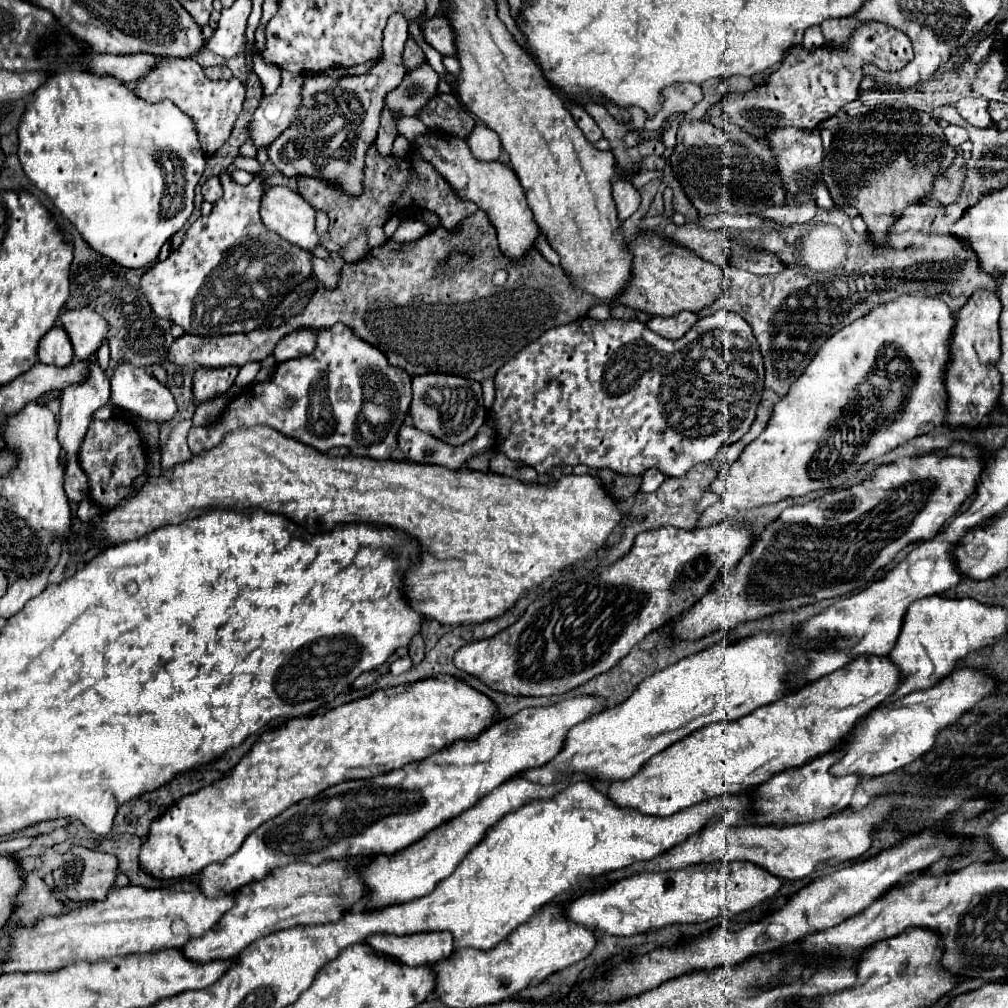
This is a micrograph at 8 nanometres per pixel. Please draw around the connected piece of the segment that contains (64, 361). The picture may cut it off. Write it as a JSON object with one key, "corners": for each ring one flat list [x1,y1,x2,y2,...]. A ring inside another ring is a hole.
{"corners":[[52,327,38,345,38,361,46,363,46,365,58,365,58,367,66,367,70,365,74,359,74,351,70,345,70,339,66,335,64,329,60,327]]}

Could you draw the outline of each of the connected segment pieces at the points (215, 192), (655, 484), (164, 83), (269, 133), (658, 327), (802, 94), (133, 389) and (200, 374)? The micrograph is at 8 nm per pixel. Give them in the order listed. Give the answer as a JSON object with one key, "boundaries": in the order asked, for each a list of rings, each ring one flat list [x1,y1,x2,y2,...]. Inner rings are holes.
{"boundaries":[[[210,177,210,179,202,185,202,195,204,195,204,201,216,203,216,201,222,197,222,185,220,185,220,179,218,179,218,177]],[[648,469,648,471,642,475,640,491,644,491,644,493,652,493,652,491,656,491,656,489,662,485,664,479,666,479,666,477,664,477,658,469]],[[164,57,158,65,154,65,154,71,140,77,134,87,136,97,142,97,148,103,158,103,168,99,182,113,186,113,198,129,198,137,202,141,202,153,206,153,206,157,214,155,230,137,232,125,244,103,244,95,246,95,244,91,246,91,244,83,240,79,210,81,196,61,174,59,174,57]],[[284,69,280,71,282,75,282,81,278,85,278,89,272,93,272,95,264,95,258,109,254,111,252,119,250,119,250,139,254,143,256,149,260,147,268,147,284,129,290,127,290,123,294,121,296,117,296,109,300,107,300,75,298,73,286,73]],[[682,311,680,315,676,313,672,317,652,317,648,321,648,327,664,339,680,339,686,333,686,329,690,329,696,321,698,321,696,313]],[[872,21,860,25,844,47,820,47,816,51,804,51,802,47,790,49,780,69,774,71,762,87,754,87,742,97,730,95,730,99,722,103,726,105,726,117,756,139,764,139,774,129,788,125,814,129,820,121,836,115,840,107,858,97,864,63,874,63,884,71,900,71,910,61,910,39,898,29]],[[120,361,110,377,111,386,111,400,108,405,105,405,98,409,94,415,95,420,106,420,107,414,111,413,111,405,118,405,122,409,130,409,132,413,148,419,148,421,156,421,156,423,162,423,162,421,168,421,174,417,176,413,176,401,170,393,170,389,166,385,162,385,158,379,154,379,146,369,142,367,136,367,136,365,130,365,126,361]],[[230,365,226,369,196,369,194,373,194,397,204,403,226,393,238,375,238,367]]]}

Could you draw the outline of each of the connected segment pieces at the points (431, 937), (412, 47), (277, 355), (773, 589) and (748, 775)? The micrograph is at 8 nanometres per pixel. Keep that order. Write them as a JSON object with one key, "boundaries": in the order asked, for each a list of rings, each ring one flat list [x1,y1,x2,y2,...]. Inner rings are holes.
{"boundaries":[[[374,933,366,937,366,945,404,965,424,965,448,957,454,951,454,937,450,933,412,933,410,937]],[[410,37,408,39,408,43,406,43,406,49,404,49,404,53,402,53,402,59,404,59,404,65,406,67,410,67,410,69,414,69,414,67,420,67,426,59,424,59,424,53,422,53,422,49,414,43,414,39]],[[298,329,290,335,286,335,276,349,272,351,272,357,280,363,280,361,288,361,294,357,302,357,312,353,316,347,316,331,312,329]],[[952,443,950,449,940,453,900,457,890,465,880,465,866,481,850,489,828,491,810,503,788,507,778,519,756,535,746,555,734,569,728,571,728,575,722,573,698,603,672,621,670,635,674,641,696,641,698,637,706,637,714,631,730,631,744,621,764,619,778,611,798,609,830,597,838,599,866,587,874,573,886,567,904,547,938,535,944,523,954,517,960,505,974,493,982,469,980,447]],[[858,657,848,663,844,669,838,669,796,693,788,693,786,697,758,707,754,713,728,723,714,723,694,731,690,737,678,741,678,745,670,745,646,761,646,765,630,777,630,781,614,781,606,795,618,807,636,809,642,815,654,817,668,817,678,813,680,809,692,807,696,803,716,799,716,797,734,797,740,793,750,793,754,787,768,781,772,775,782,773,786,769,794,769,812,761,818,755,828,753,830,749,838,747,838,741,844,741,850,729,854,729,856,721,860,721,870,709,876,709,890,693,894,693,900,685,900,673,888,657]]]}

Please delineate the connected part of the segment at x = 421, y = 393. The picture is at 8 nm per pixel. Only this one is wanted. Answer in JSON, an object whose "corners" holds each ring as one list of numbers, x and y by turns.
{"corners":[[430,373,414,377,412,387,414,387,414,397,410,405,410,415,414,419,414,427,438,437,444,443,462,445,470,441,486,421,482,387,478,381,470,381,456,375]]}

